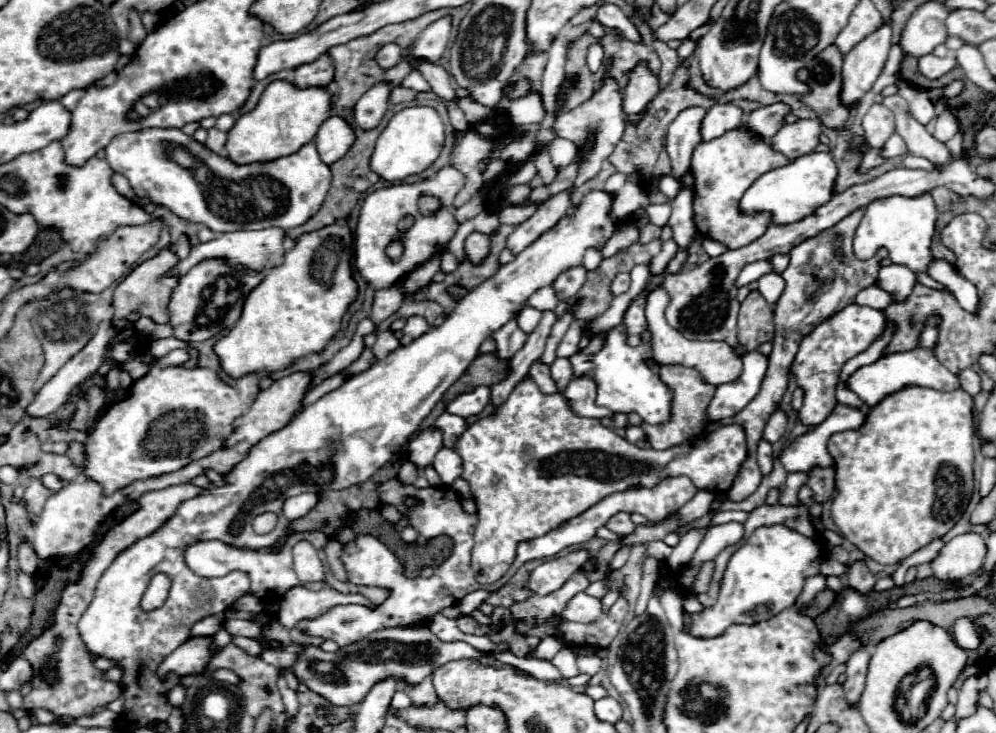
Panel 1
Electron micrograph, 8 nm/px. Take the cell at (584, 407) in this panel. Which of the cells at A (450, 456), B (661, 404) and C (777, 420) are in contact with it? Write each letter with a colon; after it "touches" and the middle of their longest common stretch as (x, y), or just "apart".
A: apart
B: touches (596, 395)
C: apart

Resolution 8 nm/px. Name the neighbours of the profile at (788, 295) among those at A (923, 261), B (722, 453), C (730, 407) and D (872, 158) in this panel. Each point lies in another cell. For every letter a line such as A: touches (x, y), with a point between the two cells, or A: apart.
A: touches (853, 239)
B: touches (746, 451)
C: touches (757, 393)
D: apart

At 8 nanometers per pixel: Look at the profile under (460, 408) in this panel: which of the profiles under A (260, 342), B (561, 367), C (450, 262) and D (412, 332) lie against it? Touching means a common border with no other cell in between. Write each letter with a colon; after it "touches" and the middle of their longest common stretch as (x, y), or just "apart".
A: apart
B: apart
C: apart
D: apart

